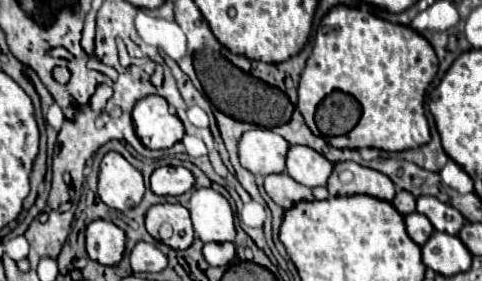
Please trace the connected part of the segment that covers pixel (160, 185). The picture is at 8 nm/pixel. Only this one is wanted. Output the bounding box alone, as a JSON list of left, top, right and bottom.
[151,166,195,196]

